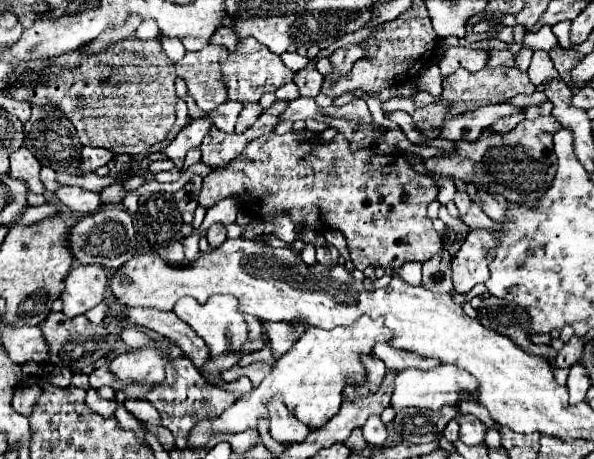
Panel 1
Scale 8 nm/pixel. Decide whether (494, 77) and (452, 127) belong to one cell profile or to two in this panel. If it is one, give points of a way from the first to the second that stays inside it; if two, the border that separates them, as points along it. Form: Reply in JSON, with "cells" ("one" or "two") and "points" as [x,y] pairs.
{"cells":"two","points":[[446,117],[461,115],[467,113],[468,111],[476,110],[481,106],[486,106],[489,104],[504,103]]}

